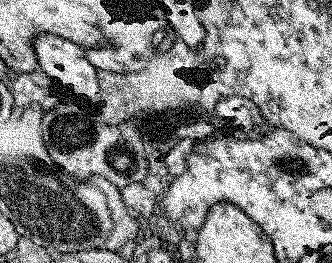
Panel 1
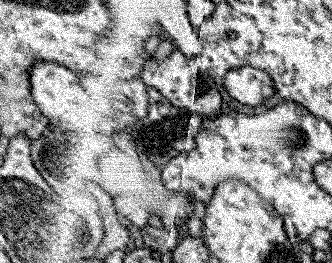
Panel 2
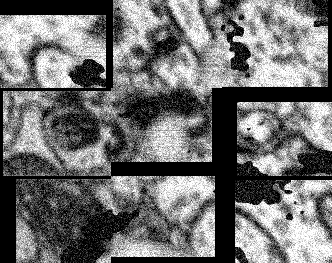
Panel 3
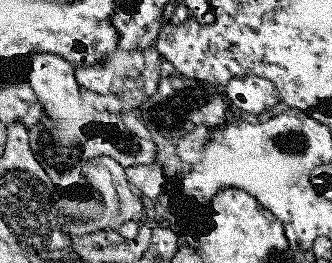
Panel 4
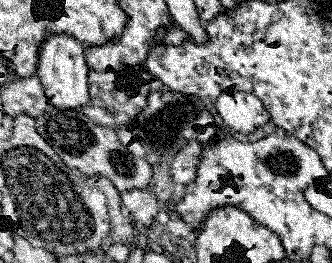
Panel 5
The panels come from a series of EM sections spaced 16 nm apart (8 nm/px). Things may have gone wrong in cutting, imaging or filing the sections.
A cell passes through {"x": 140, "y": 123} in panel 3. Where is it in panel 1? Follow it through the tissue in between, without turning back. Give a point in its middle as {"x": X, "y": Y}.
{"x": 173, "y": 119}

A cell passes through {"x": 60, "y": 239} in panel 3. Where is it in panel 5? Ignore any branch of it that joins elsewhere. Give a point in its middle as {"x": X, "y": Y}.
{"x": 60, "y": 212}

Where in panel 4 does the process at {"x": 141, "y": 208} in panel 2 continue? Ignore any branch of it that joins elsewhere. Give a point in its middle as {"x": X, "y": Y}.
{"x": 152, "y": 183}

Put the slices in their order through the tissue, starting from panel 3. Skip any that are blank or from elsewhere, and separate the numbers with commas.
3, 1, 2, 4, 5

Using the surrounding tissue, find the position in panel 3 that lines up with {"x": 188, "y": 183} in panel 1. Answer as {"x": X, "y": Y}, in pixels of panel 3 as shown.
{"x": 183, "y": 180}

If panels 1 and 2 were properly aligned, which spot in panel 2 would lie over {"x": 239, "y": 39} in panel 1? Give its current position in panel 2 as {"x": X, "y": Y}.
{"x": 249, "y": 15}

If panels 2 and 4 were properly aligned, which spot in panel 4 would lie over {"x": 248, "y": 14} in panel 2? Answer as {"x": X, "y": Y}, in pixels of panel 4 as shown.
{"x": 250, "y": 26}

